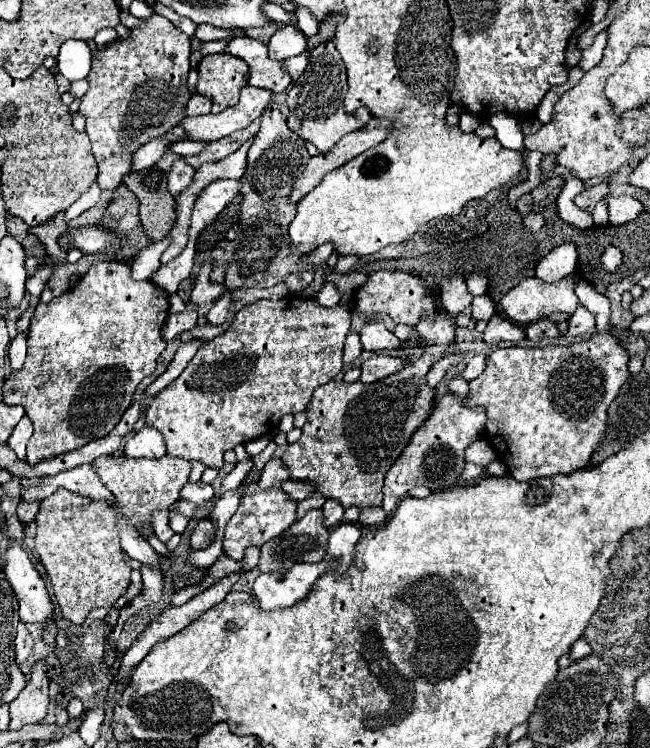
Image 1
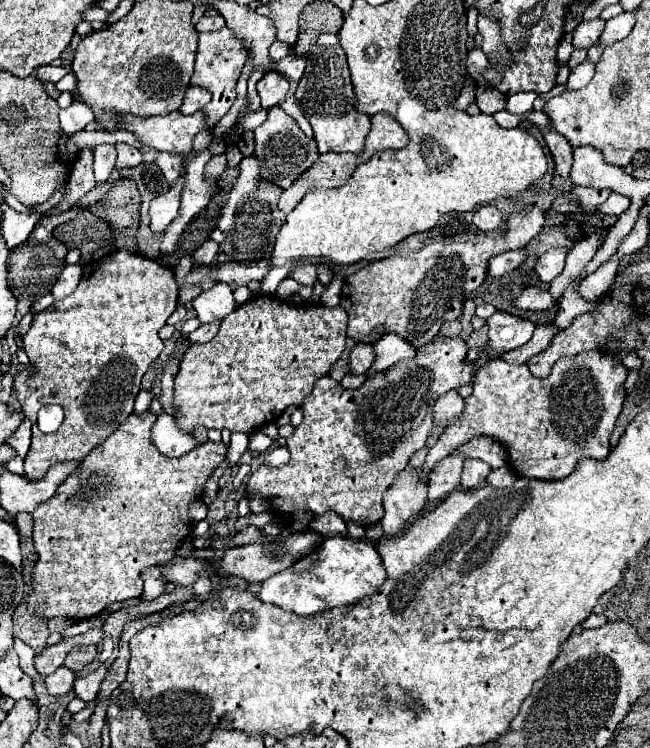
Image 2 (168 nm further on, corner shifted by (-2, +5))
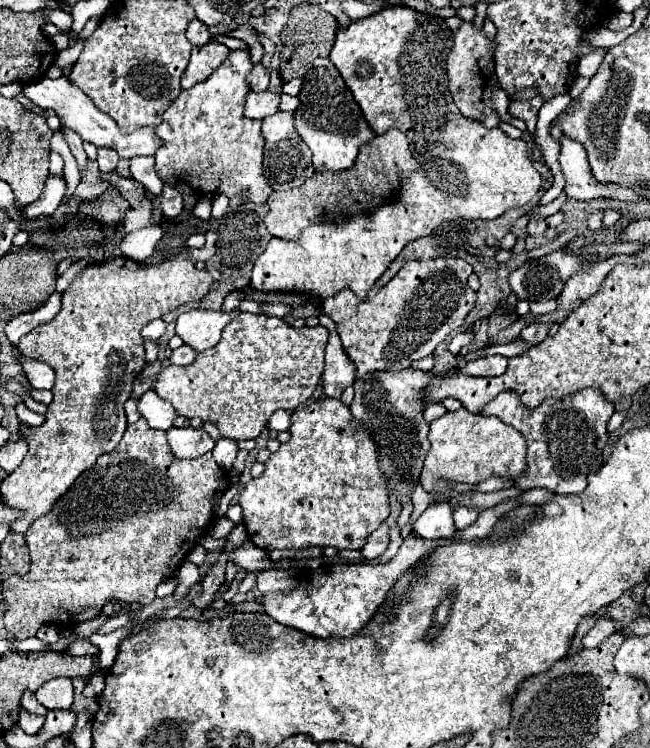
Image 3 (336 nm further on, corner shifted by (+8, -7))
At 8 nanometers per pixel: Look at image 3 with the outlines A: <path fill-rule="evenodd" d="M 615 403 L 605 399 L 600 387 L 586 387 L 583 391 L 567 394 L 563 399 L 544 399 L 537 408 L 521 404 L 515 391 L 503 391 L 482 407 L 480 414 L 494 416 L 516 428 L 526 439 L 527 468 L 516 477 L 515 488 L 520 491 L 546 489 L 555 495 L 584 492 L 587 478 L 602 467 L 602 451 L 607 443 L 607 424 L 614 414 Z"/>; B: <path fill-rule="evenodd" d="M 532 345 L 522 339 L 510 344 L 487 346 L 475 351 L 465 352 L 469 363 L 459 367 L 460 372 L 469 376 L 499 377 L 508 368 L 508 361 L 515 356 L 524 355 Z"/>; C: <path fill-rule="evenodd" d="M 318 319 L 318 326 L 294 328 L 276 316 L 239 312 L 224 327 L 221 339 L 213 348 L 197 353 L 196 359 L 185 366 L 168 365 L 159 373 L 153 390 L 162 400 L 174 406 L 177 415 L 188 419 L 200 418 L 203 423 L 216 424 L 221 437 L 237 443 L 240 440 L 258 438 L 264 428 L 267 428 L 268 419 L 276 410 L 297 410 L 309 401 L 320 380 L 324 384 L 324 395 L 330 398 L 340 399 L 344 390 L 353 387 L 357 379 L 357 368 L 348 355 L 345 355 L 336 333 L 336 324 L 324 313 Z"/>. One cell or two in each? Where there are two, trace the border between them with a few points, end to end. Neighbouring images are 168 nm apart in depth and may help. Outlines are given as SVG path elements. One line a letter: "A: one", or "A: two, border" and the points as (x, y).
A: one
B: two, border (509, 358), (504, 355), (492, 354), (472, 359), (469, 362)
C: two, border (319, 325), (323, 325), (328, 330), (321, 379)

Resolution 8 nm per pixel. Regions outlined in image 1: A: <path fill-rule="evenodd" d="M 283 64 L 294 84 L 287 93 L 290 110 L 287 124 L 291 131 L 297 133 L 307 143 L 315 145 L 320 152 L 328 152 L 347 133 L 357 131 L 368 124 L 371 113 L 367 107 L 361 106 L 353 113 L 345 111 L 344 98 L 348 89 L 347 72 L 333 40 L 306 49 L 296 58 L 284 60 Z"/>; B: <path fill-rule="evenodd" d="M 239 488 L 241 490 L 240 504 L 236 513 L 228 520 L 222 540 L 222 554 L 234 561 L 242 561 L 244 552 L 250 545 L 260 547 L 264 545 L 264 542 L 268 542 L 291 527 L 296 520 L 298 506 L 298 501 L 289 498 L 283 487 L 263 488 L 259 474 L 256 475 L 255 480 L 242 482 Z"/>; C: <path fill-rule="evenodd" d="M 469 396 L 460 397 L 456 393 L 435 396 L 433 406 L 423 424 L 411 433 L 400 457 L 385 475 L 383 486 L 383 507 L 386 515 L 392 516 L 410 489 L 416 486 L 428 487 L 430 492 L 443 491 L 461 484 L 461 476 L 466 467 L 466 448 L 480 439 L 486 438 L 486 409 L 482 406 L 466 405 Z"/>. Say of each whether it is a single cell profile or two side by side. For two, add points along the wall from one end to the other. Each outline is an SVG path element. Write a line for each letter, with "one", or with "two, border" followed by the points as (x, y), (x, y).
A: two, border (310, 49), (306, 67), (293, 82)
B: one
C: one

